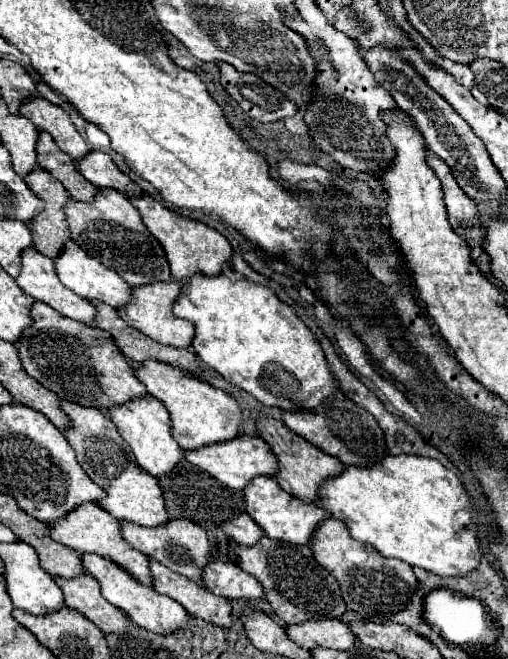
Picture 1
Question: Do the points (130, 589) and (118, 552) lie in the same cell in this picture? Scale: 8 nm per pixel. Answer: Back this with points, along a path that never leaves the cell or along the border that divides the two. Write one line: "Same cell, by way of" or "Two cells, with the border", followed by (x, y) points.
Two cells, with the border (80, 554), (95, 553), (96, 555), (101, 555), (104, 559), (109, 559), (122, 567), (124, 571), (130, 573), (142, 585), (153, 587)

